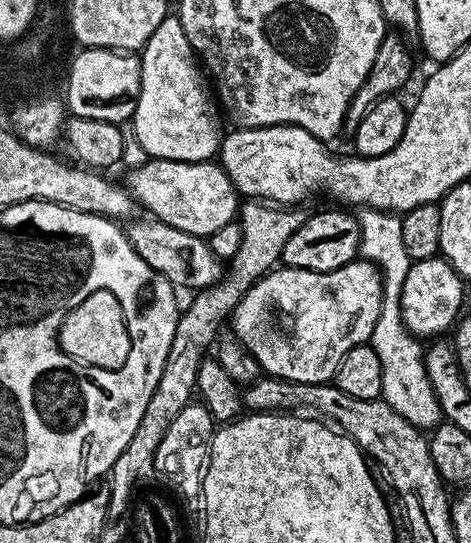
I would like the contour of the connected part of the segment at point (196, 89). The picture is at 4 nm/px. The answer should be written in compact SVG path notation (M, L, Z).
M177 16L160 20L160 28L148 36L140 57L140 96L132 121L136 140L143 146L144 152L150 158L164 160L211 161L220 145L218 122L214 119L216 102L208 89L207 79L200 69L192 44L188 44L188 36L184 36L184 24L180 24Z

